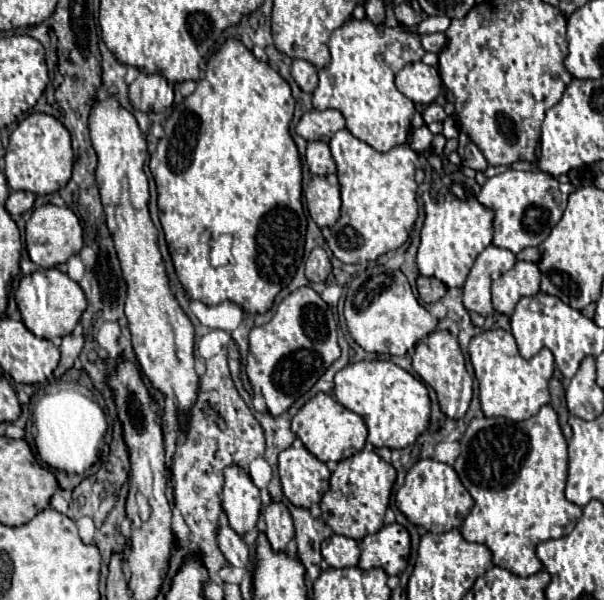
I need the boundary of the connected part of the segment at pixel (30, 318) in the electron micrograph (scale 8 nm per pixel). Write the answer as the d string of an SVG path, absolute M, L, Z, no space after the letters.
M58 269L54 271L56 279L50 281L50 277L46 273L32 273L22 277L18 291L16 291L16 303L22 315L22 323L36 335L42 339L54 339L54 337L66 337L74 331L82 311L86 309L86 297L82 287L68 279L68 275L60 273Z

